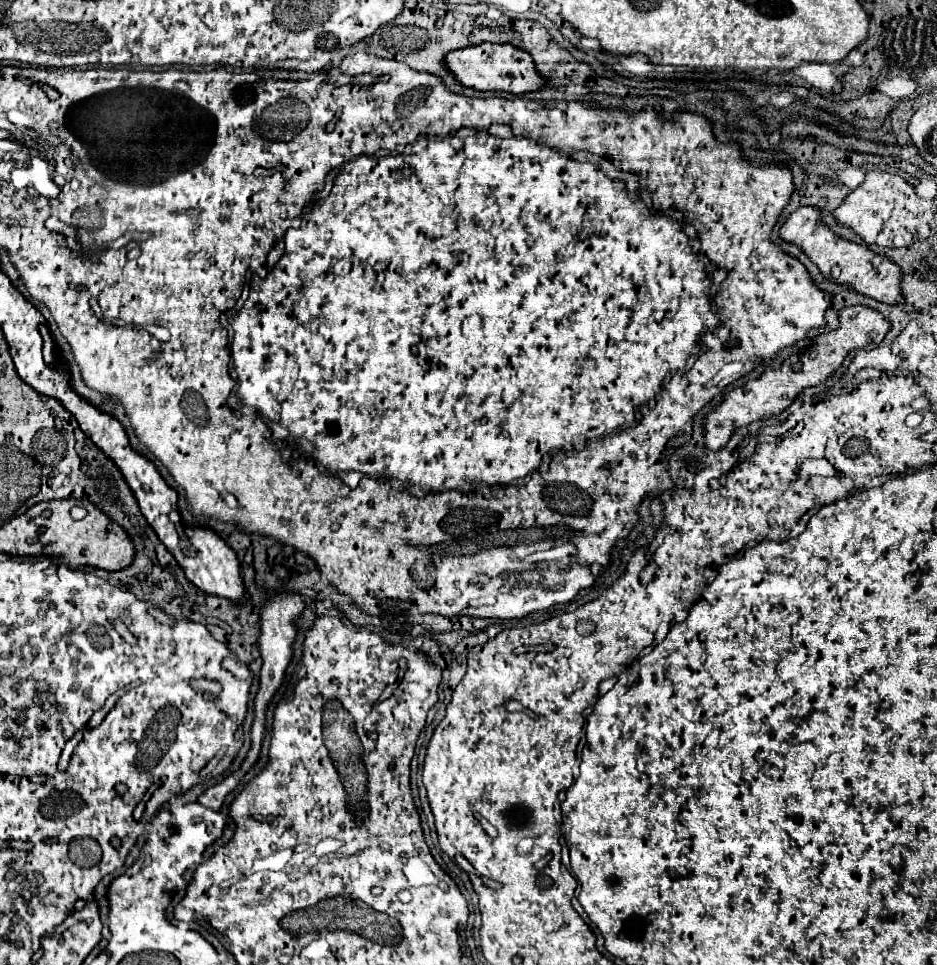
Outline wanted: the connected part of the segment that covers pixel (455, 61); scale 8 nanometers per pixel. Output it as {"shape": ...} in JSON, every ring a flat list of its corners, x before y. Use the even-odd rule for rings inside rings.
{"shape":[[483,42,479,46,467,46,467,48,455,50,447,54,443,60,445,60,445,68,453,74,453,78,461,86,467,86,473,90,505,90,511,94,523,94,523,92,533,92,537,88,543,88,547,82,537,74,531,56,511,44]]}

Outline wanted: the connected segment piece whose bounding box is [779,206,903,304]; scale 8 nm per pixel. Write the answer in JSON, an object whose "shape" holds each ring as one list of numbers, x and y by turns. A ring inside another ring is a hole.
{"shape":[[805,206,805,208,795,210,795,212,785,220,785,224,781,226,779,238,781,238,783,242,797,244,797,246,809,256,809,260,821,270,821,274,823,274,825,278,831,276,831,270,833,270,833,268,839,268,839,278,835,280,837,284,847,286,849,290,853,290,853,292,857,292,857,294,875,298,875,300,885,302,885,304,895,304,895,302,901,304,901,302,903,302,901,286,899,286,899,280,901,280,901,270,899,270,899,266,893,264,889,258,867,250,865,246,857,246,857,244,853,244,853,242,847,242,847,240,835,236,835,234,821,222,821,216,819,216,819,210,817,210,817,208]]}

